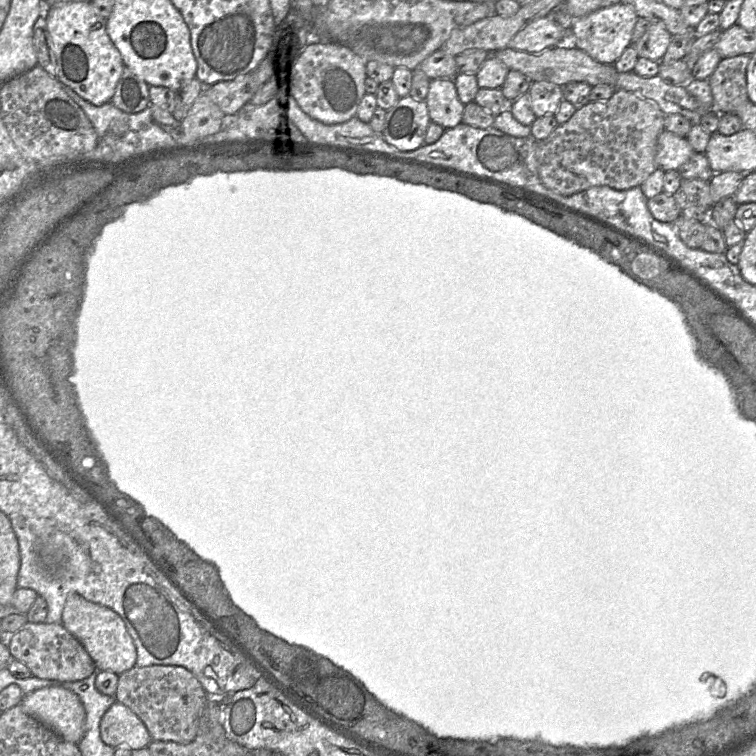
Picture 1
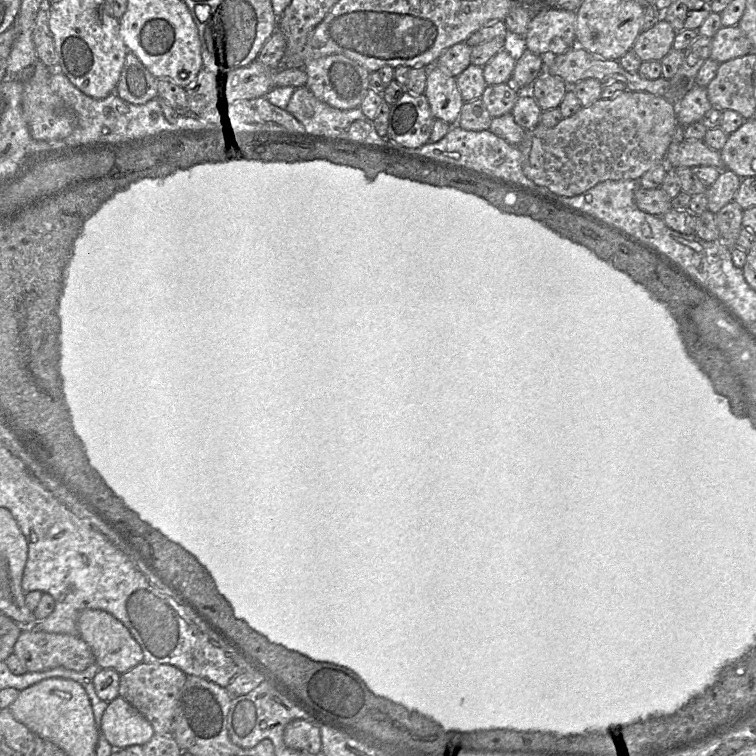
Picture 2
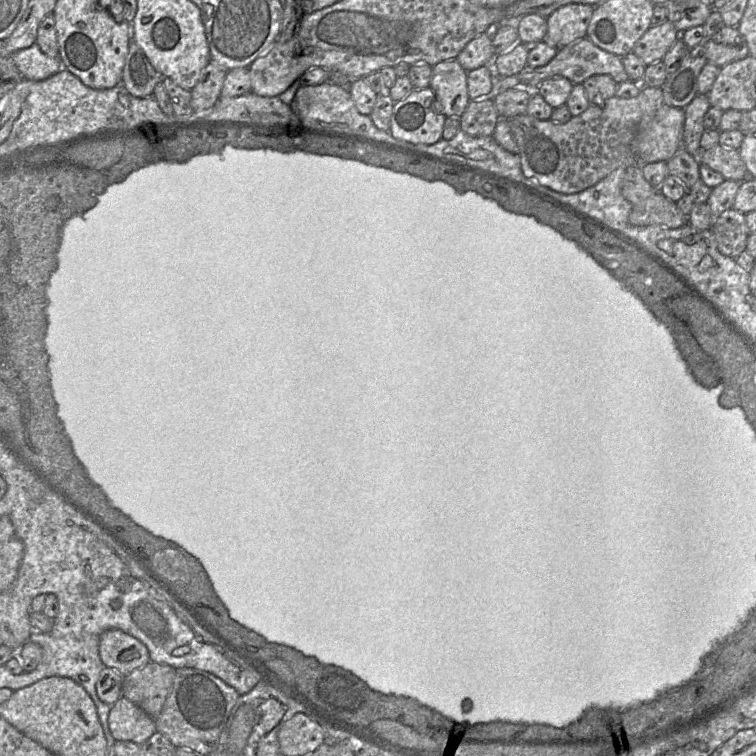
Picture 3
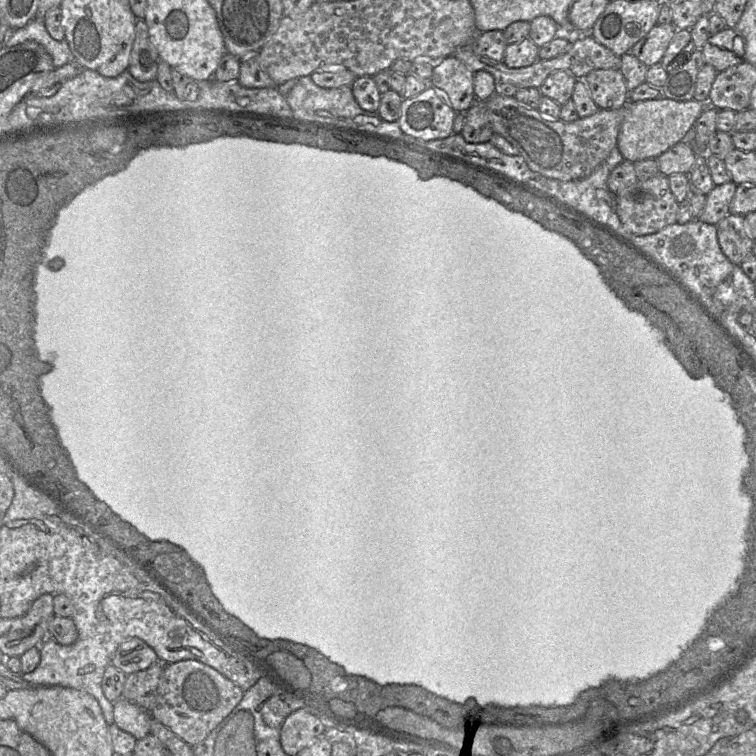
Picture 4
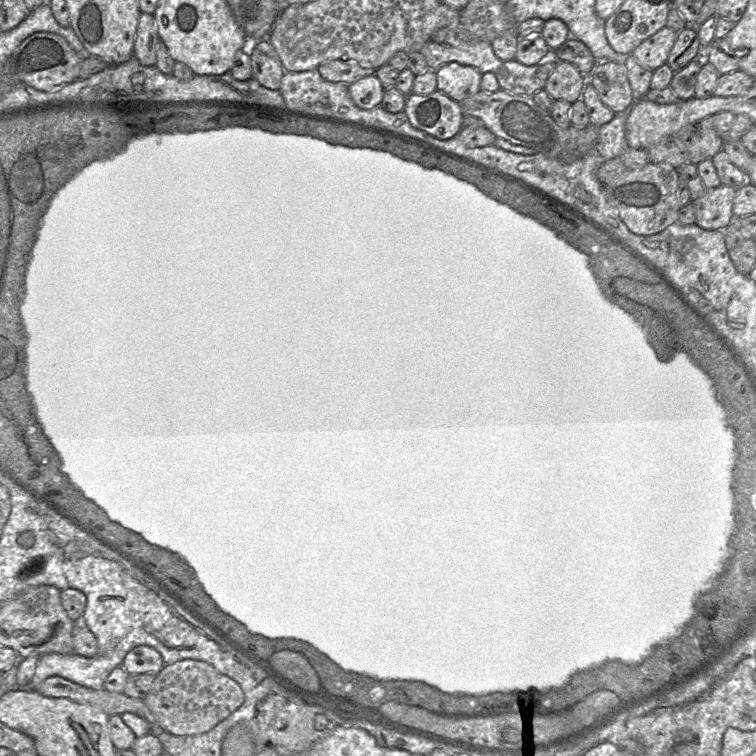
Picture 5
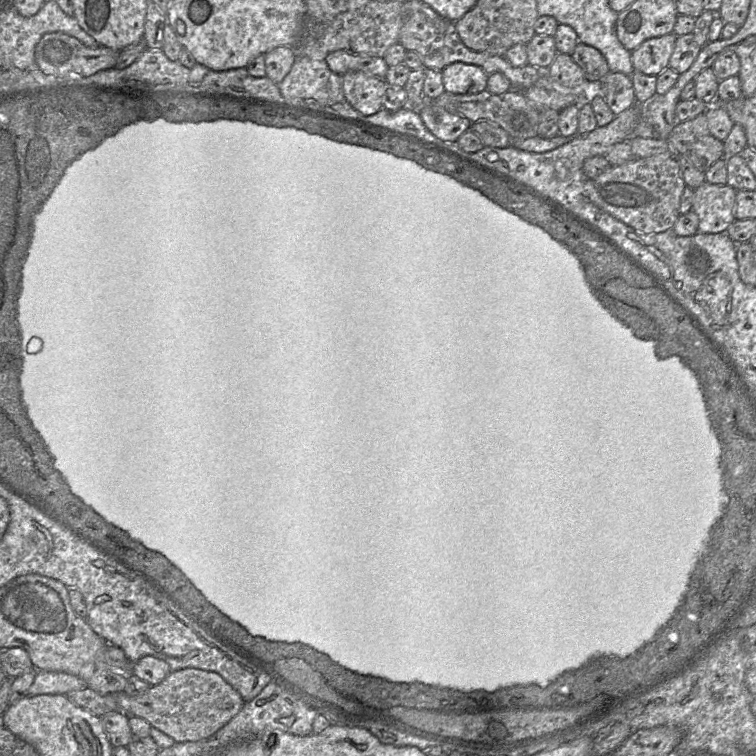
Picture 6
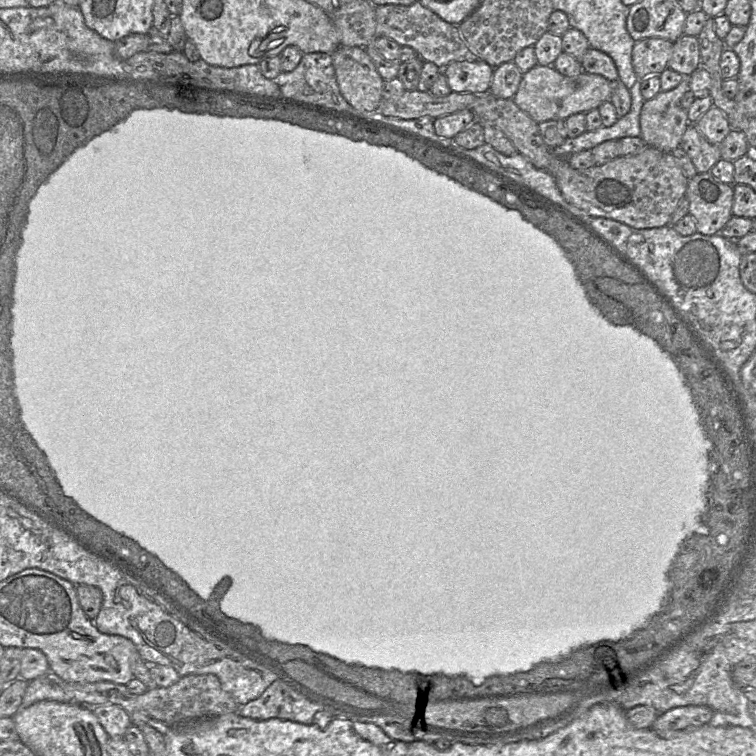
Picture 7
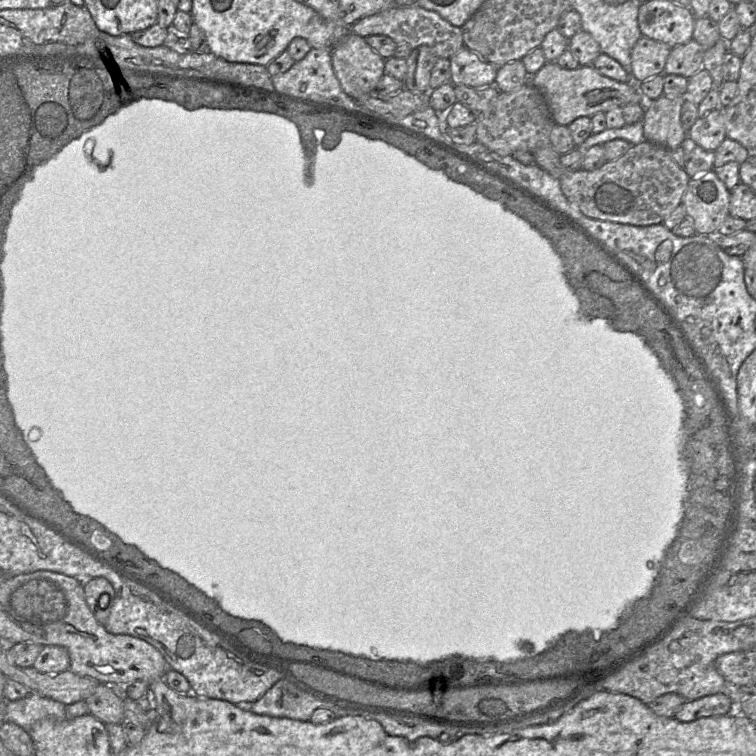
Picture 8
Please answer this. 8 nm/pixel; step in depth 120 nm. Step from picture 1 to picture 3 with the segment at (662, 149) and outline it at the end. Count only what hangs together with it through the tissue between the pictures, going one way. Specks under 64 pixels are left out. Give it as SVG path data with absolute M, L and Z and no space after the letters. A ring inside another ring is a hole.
M717 144L710 149L701 150L698 160L701 165L719 172L725 179L742 182L749 178L747 167L736 149Z

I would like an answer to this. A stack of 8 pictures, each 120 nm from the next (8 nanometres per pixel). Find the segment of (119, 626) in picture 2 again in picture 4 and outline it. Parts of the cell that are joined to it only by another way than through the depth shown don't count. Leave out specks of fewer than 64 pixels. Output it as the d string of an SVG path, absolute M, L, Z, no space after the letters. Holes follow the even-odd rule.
M131 638L117 648L111 665L126 675L145 670L155 664L158 657L144 641Z

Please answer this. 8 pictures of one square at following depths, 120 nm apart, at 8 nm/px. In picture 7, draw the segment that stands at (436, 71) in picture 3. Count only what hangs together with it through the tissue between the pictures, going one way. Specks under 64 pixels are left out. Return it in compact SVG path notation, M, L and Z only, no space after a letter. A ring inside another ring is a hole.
M481 59L453 61L443 69L453 92L474 94L490 91L493 71L494 68Z

